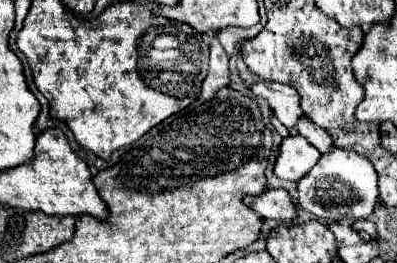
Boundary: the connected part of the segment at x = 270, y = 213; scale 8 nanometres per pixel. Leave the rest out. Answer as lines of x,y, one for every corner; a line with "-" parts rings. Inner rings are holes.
267,188
263,194
253,196
249,208
261,218
273,218
279,222
291,222
295,218
295,208
289,194
283,188

